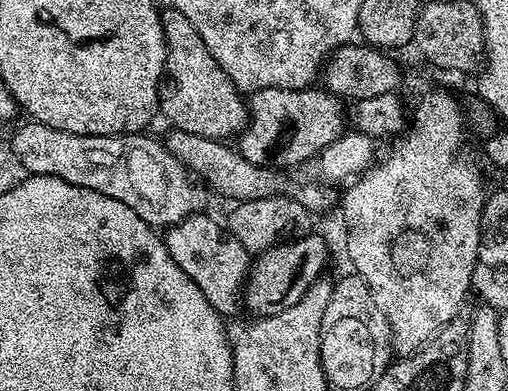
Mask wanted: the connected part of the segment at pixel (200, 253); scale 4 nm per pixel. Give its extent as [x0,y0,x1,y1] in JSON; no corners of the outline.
[163,214,246,317]

